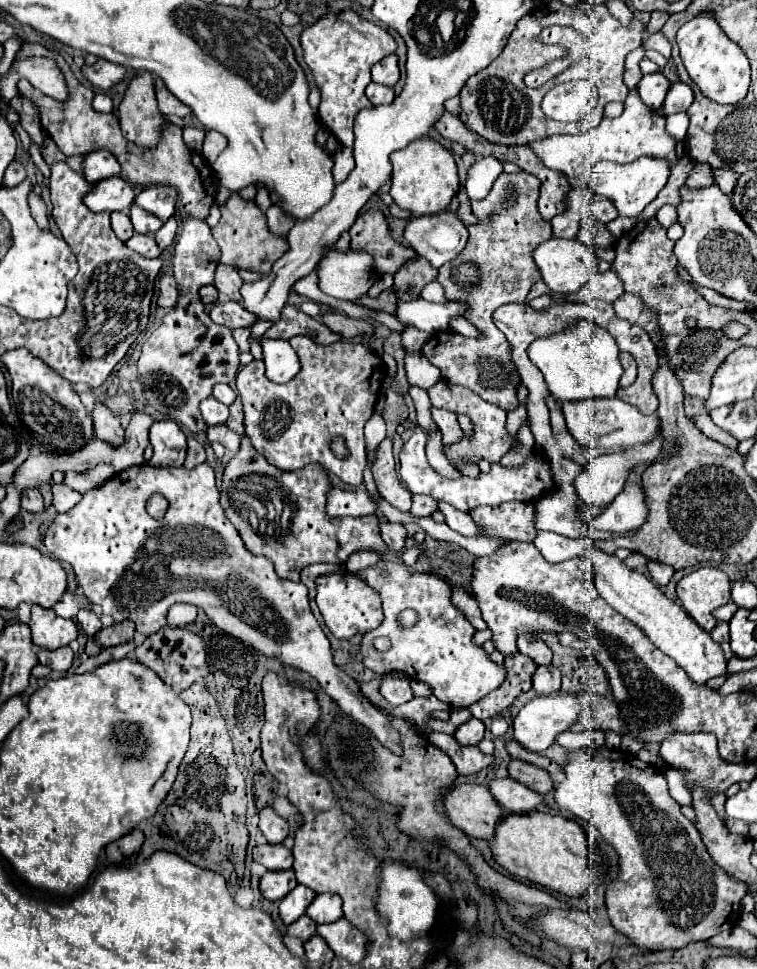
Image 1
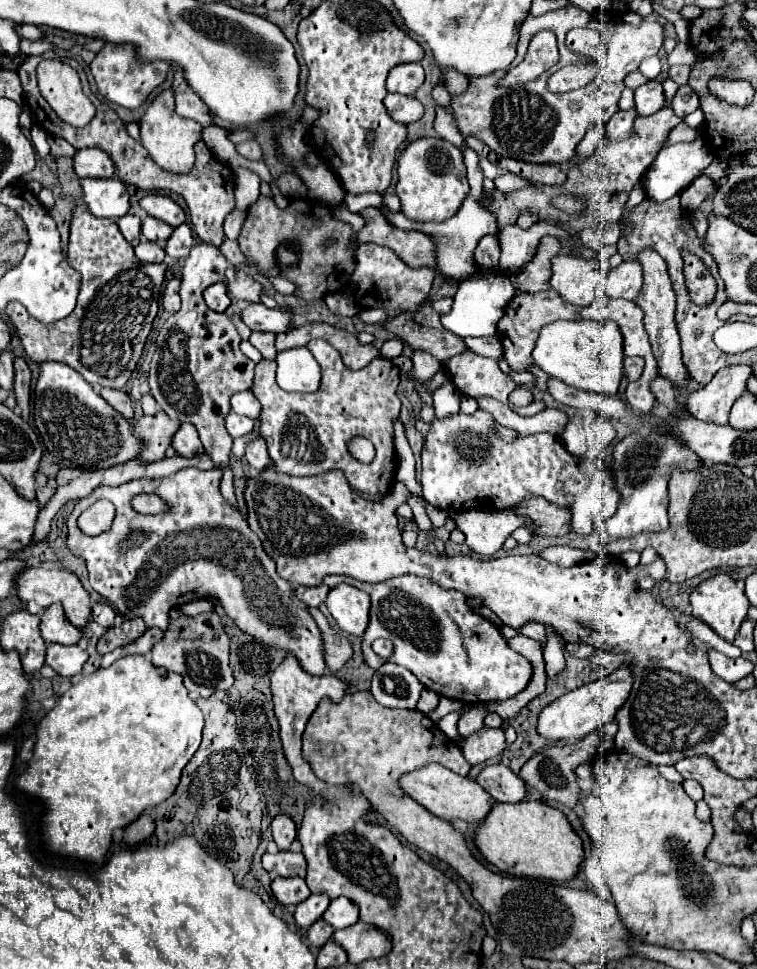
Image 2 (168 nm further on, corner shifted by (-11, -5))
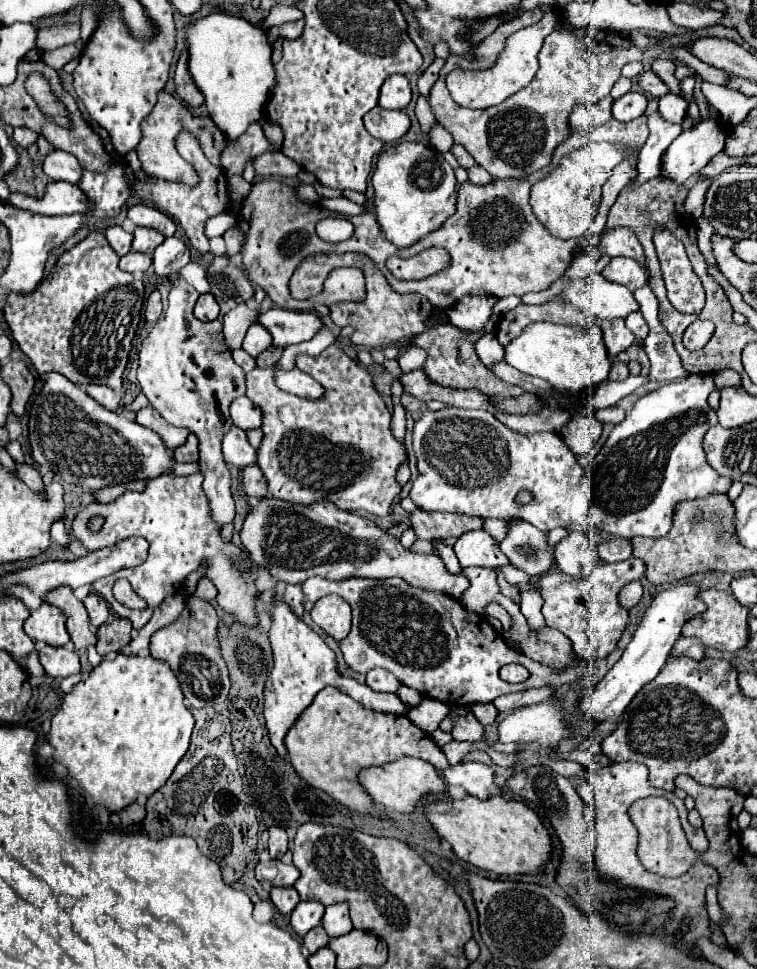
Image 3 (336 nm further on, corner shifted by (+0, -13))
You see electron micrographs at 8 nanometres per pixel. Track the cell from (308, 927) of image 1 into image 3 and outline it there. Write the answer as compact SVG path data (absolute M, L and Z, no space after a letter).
M314 927L314 929L310 929L304 937L302 937L302 943L304 943L304 947L310 951L310 953L316 953L318 949L322 949L324 945L328 945L328 935L326 935L326 931L322 929L322 927Z

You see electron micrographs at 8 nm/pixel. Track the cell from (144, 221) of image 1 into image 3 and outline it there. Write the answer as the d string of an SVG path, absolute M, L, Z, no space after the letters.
M136 227L132 249L150 255L162 241L164 241L164 235L160 235L158 231L154 231L154 229L146 229L146 227Z

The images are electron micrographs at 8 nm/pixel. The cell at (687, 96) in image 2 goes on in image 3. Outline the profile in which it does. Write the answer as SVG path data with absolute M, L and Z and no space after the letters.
M668 93L664 97L660 97L660 107L658 107L660 115L670 121L670 123L676 123L676 125L682 125L684 117L686 117L686 111L688 111L688 103L684 101L682 95L674 95L674 93Z

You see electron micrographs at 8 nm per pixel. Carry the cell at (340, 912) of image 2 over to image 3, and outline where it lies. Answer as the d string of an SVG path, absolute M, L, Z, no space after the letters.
M334 903L326 907L326 913L322 917L322 927L330 937L346 935L352 931L352 921L348 915L348 903Z

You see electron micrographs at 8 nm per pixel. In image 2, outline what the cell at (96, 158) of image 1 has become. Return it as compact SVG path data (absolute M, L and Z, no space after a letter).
M79 149L73 155L73 171L77 177L113 177L115 165L101 149Z

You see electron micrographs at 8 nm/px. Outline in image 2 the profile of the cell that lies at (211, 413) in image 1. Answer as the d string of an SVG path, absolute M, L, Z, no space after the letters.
M229 413L225 417L225 425L227 425L227 431L233 435L233 437L241 437L241 435L247 435L253 431L253 419L247 419L243 415L237 415L237 413Z

